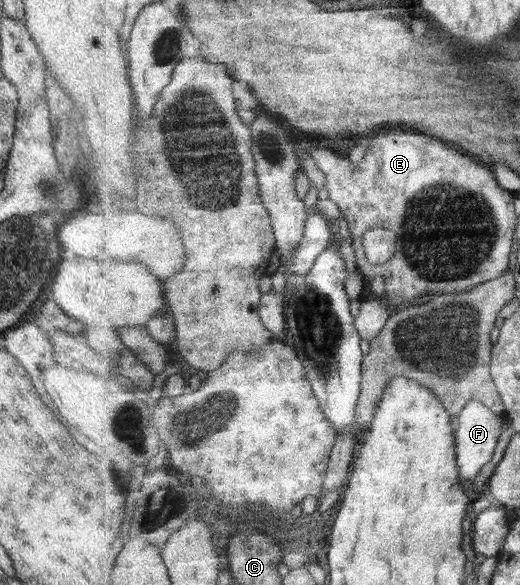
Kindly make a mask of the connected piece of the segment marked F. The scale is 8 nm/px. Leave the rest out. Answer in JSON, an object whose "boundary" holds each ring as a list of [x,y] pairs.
{"boundary":[[[471,400],[459,414],[455,429],[457,463],[460,476],[474,481],[480,471],[492,460],[500,435],[503,433],[504,419],[488,408],[481,400]]]}

